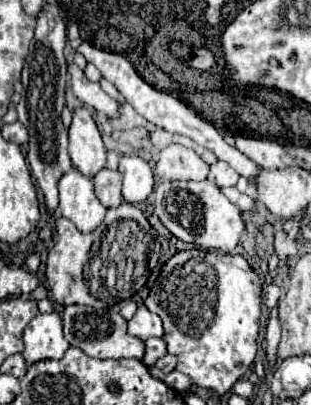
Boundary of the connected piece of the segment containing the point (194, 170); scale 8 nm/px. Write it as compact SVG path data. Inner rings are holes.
M168 145L160 151L160 159L156 163L156 175L160 179L170 181L202 181L208 177L208 165L184 145Z

